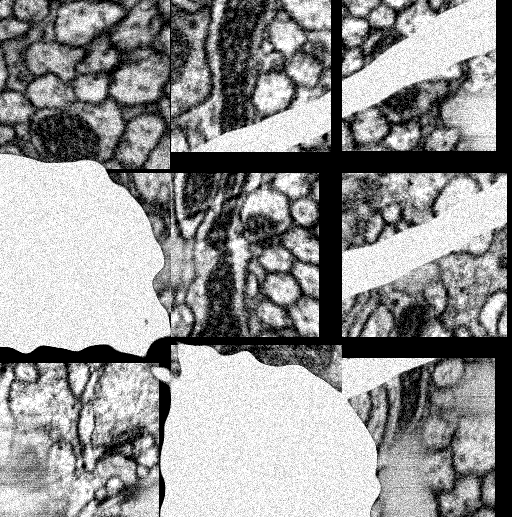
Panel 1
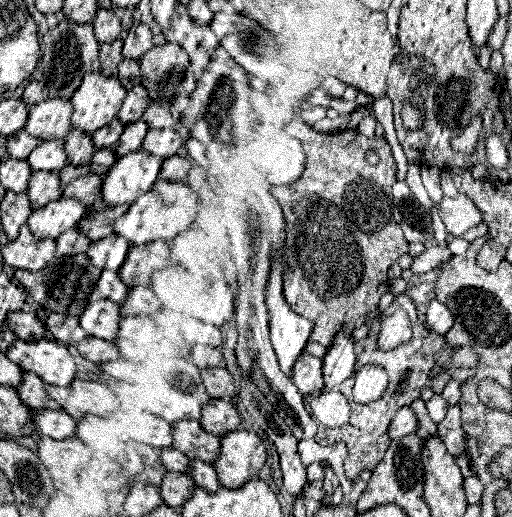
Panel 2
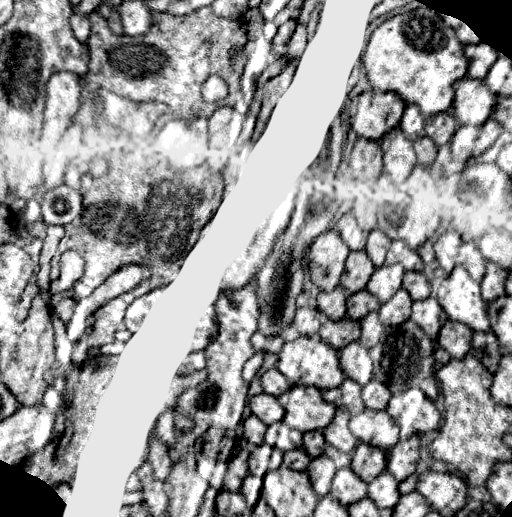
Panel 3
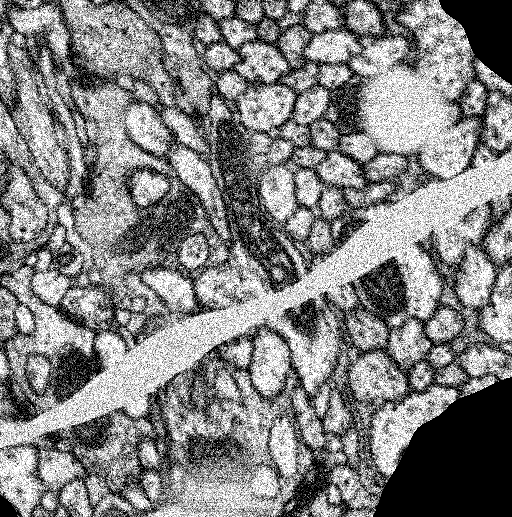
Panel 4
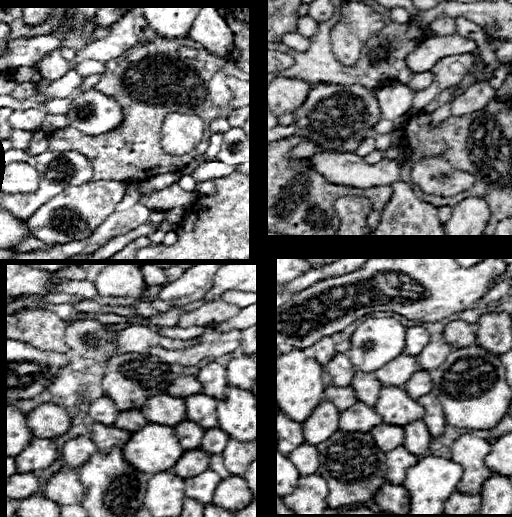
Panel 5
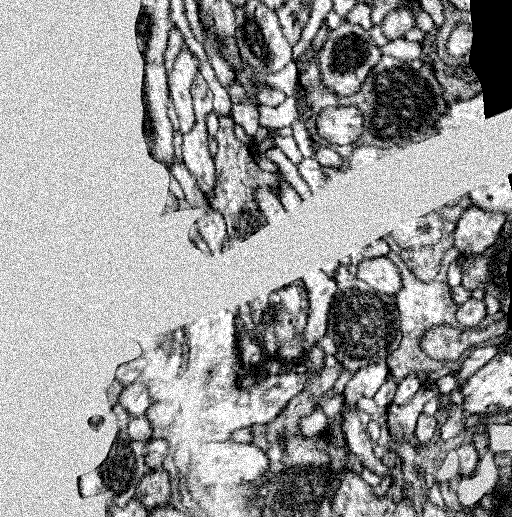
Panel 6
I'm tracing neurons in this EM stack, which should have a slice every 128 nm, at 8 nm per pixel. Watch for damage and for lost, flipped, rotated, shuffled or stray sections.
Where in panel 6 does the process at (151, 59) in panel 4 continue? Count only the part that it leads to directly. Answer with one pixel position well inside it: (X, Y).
(213, 229)

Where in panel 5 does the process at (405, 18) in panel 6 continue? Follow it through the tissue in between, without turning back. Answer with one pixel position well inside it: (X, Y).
(54, 67)

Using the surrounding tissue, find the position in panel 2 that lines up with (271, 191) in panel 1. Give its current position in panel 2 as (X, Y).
(162, 47)

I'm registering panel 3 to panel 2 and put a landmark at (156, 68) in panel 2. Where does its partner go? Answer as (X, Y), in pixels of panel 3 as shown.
(223, 465)

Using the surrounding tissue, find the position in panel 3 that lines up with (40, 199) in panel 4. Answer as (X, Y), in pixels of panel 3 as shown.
(27, 285)

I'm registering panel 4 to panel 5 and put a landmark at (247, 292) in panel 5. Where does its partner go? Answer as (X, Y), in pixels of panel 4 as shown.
(184, 134)

